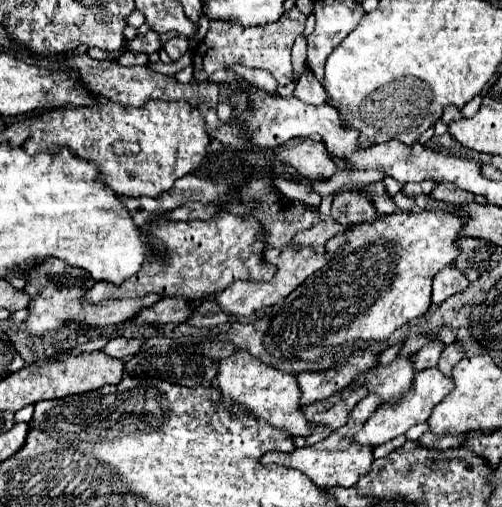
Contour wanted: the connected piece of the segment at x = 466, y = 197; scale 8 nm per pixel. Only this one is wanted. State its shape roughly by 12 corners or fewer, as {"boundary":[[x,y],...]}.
{"boundary":[[443,181],[431,191],[437,201],[471,203],[475,195]]}

